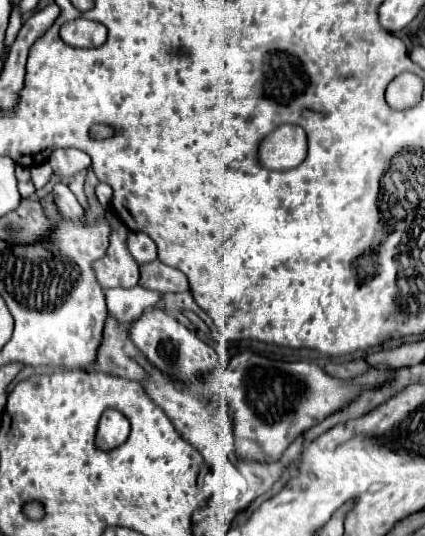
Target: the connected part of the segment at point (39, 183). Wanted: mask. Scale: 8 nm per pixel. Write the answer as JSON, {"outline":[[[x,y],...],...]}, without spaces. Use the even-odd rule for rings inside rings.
{"outline":[[[48,162],[42,163],[40,165],[33,165],[30,167],[30,173],[32,173],[32,181],[34,181],[34,187],[36,189],[42,189],[50,177],[52,177],[53,170]]]}

